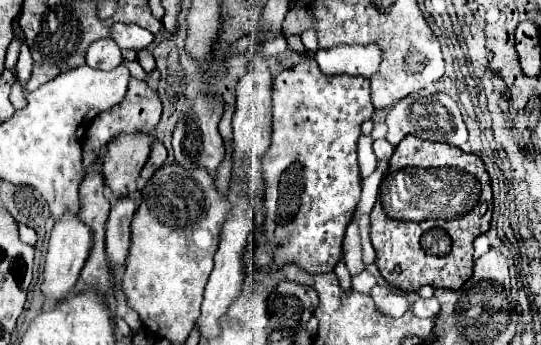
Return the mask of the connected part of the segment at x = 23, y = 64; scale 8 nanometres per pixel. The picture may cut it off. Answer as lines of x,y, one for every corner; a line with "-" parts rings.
23,44
21,52
19,52
19,60
17,60
17,78
21,82
21,88
25,88
25,84
31,78
31,66
33,66
33,60
31,60
29,48

